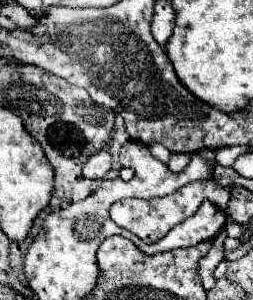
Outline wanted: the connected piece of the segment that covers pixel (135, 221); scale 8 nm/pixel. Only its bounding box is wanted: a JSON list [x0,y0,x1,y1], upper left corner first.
[109,178,231,242]

